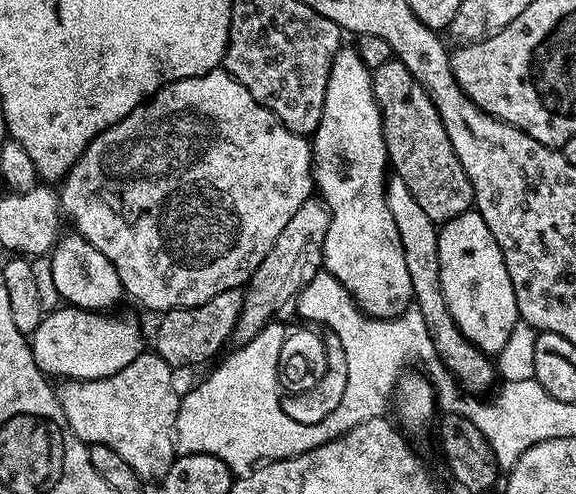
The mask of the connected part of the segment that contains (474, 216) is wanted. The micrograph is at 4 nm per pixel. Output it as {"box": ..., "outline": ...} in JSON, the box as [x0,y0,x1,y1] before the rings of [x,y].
{"box":[439,209,521,355],"outline":[[[469,209],[464,214],[458,214],[453,220],[442,223],[439,232],[439,263],[441,292],[445,296],[449,316],[453,318],[459,331],[482,354],[499,355],[501,348],[505,348],[505,340],[509,340],[509,332],[513,332],[513,328],[521,319],[517,308],[517,296],[513,296],[513,280],[509,280],[501,248],[497,248],[497,240],[493,240],[493,232],[489,232],[489,224],[481,220],[478,210]]]}

